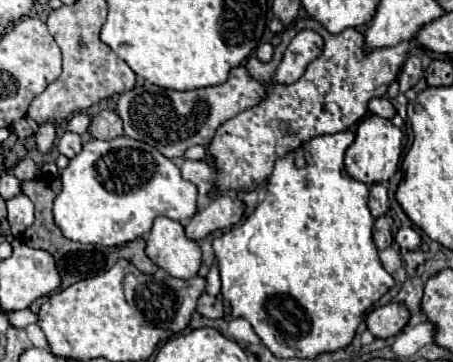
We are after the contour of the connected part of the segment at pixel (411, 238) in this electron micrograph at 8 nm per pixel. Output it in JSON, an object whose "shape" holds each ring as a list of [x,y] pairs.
{"shape":[[[400,228],[396,234],[396,242],[400,248],[418,250],[420,248],[420,234],[414,228]]]}

